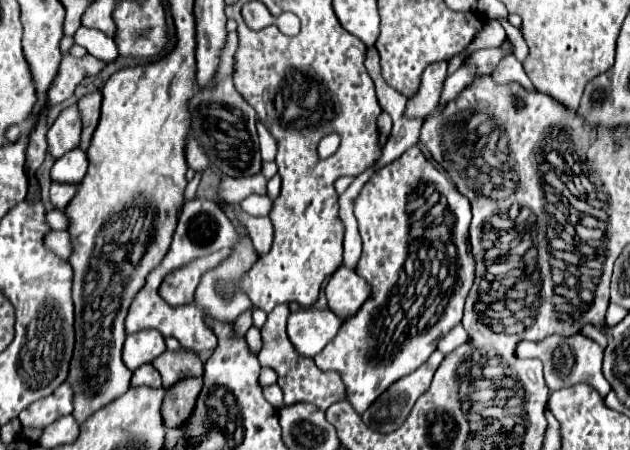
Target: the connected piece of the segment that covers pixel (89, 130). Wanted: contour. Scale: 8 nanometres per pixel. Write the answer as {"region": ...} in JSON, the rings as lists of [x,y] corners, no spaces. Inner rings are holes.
{"region":[[[93,91],[85,97],[81,97],[77,101],[79,105],[79,111],[81,111],[81,117],[83,117],[83,133],[81,133],[81,149],[87,151],[89,149],[89,143],[91,143],[91,137],[93,137],[93,131],[99,123],[99,117],[101,117],[101,91]]]}

